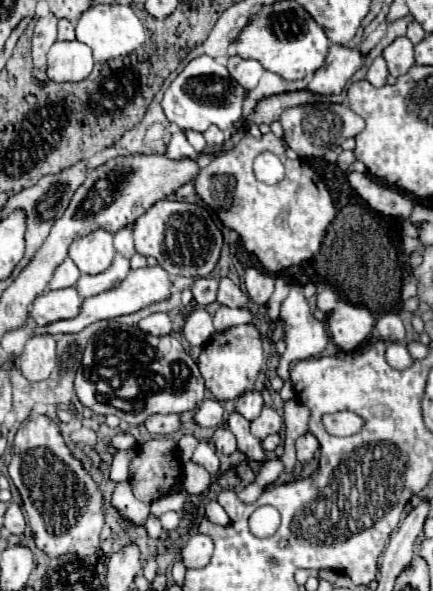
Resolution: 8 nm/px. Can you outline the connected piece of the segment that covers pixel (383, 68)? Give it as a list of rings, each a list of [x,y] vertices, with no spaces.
[[[376,58],[374,64],[368,68],[368,82],[374,86],[384,86],[386,78],[388,78],[388,66],[384,58]]]

